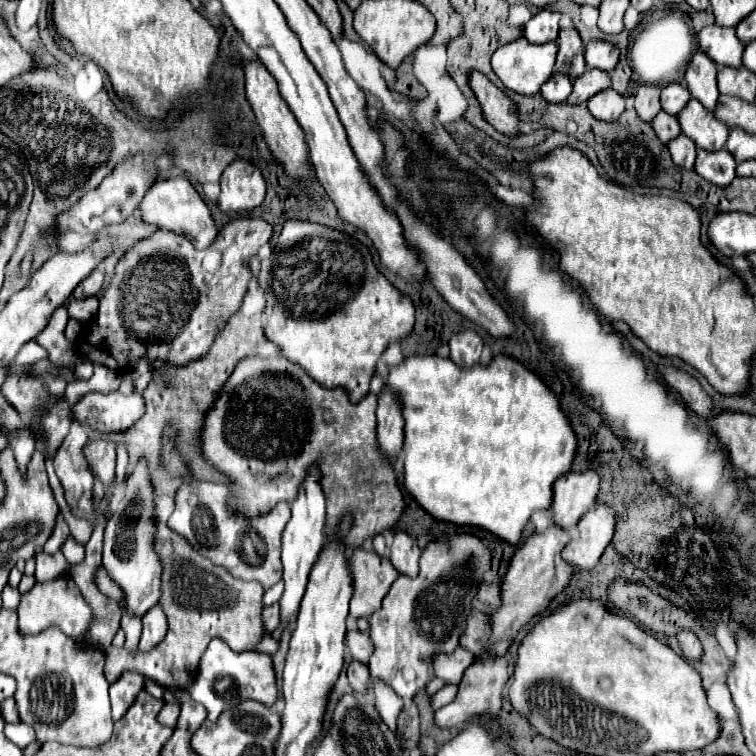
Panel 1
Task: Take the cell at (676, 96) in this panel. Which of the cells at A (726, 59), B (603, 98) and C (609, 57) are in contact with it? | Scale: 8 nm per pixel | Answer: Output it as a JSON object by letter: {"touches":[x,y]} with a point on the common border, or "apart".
{"A":"apart","B":"apart","C":"apart"}

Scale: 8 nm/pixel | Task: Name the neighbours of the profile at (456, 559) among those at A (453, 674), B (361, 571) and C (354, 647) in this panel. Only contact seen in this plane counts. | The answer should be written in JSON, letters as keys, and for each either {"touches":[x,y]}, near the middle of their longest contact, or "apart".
{"A":{"touches":[437,654]},"B":{"touches":[384,596]},"C":{"touches":[372,646]}}

